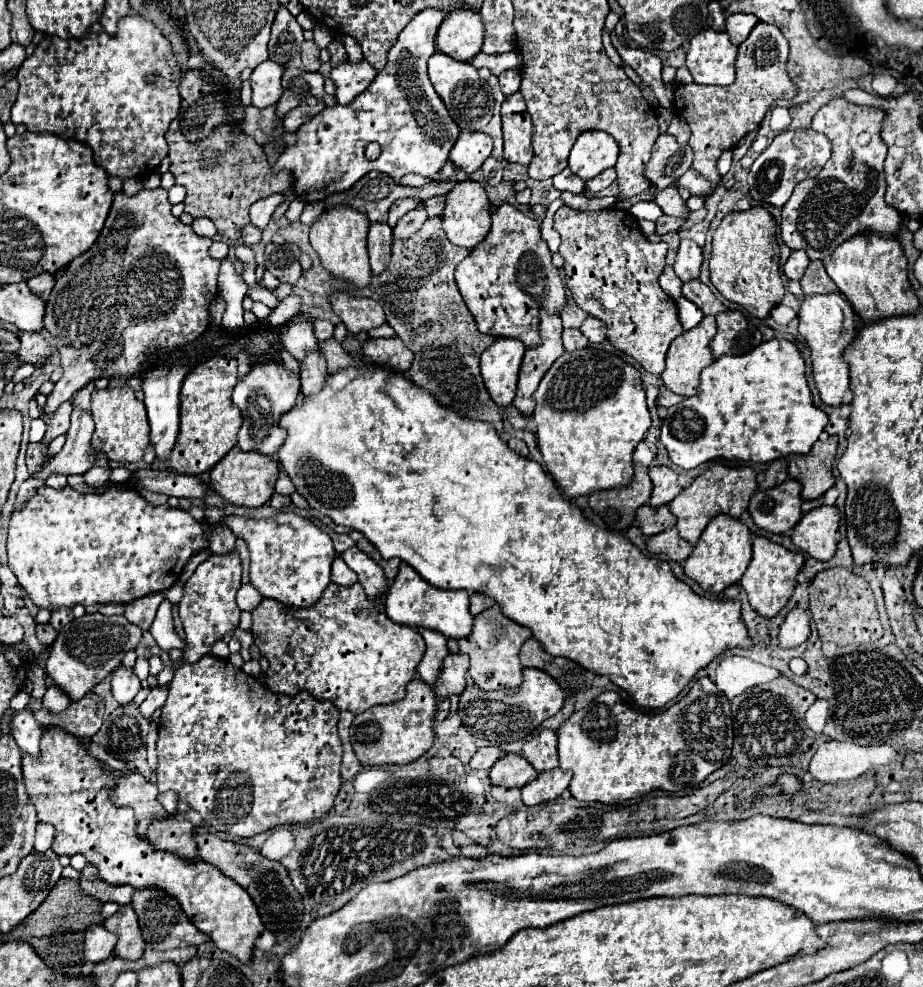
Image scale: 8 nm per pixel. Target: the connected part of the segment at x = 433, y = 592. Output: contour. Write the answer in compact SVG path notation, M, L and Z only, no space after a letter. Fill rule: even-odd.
M401 562L399 574L385 598L385 612L387 616L405 626L423 626L435 632L441 632L447 638L463 638L471 632L473 618L469 614L469 592L465 590L441 590L429 586L409 564Z

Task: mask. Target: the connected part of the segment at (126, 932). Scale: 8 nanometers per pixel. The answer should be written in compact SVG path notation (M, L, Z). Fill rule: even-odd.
M131 904L127 906L119 906L119 910L107 918L103 922L103 926L109 932L119 934L117 946L115 946L115 954L125 958L125 960L137 960L143 956L145 950L145 940L141 936L139 924L137 924L137 914L131 908Z

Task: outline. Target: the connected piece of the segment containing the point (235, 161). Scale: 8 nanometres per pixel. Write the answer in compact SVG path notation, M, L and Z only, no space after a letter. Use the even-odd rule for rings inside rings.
M173 120L167 130L167 144L171 158L169 170L175 174L175 182L187 188L183 202L185 212L193 218L211 218L219 236L229 240L237 240L241 236L241 228L249 222L249 208L253 202L283 193L293 182L292 173L288 170L273 174L263 146L231 124L221 124L221 128L201 144L201 148L193 148L193 144L185 140L179 120Z

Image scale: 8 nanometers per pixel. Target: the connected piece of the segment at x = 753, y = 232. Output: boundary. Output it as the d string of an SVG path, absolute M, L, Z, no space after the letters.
M763 206L747 212L729 212L713 236L713 256L709 262L713 286L731 302L743 306L755 318L767 318L781 302L785 286L779 274L779 244L773 216Z

